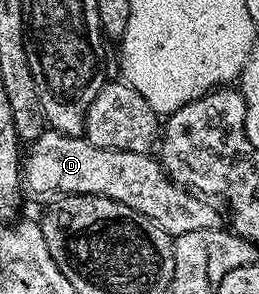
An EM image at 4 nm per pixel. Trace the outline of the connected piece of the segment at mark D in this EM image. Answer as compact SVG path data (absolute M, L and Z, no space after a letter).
M45 130L36 140L30 141L29 148L31 153L22 157L23 165L23 187L28 193L31 192L35 196L47 196L46 198L58 198L61 196L104 196L105 198L113 198L117 202L121 202L125 206L129 206L133 210L137 210L137 214L141 214L145 218L149 218L149 222L153 222L161 230L165 230L168 236L174 238L185 234L189 230L201 230L202 228L213 228L220 223L219 212L211 205L202 195L196 194L194 191L188 190L182 184L176 184L166 172L163 171L162 163L154 155L148 153L129 153L118 152L115 149L101 149L93 145L83 136L66 136L54 130Z

